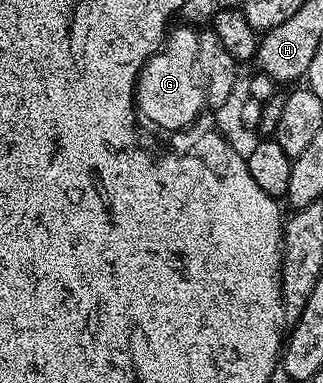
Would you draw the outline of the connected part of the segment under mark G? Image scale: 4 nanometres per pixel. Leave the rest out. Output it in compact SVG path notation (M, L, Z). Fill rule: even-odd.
M181 26L166 34L161 46L149 56L137 77L137 91L141 94L145 91L145 95L136 96L138 112L144 113L145 119L159 123L165 131L181 131L192 126L209 96L209 75L205 75L205 63L201 63L201 39L205 39L212 28Z

